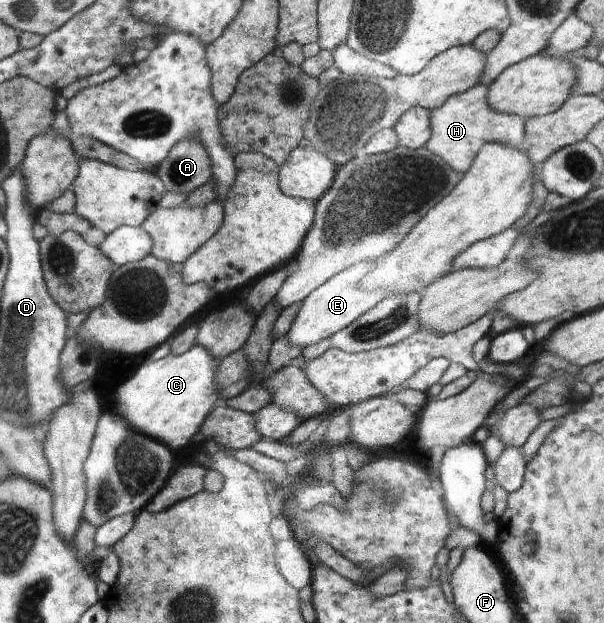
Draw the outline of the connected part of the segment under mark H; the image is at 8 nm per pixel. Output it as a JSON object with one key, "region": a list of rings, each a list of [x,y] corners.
{"region":[[[476,84],[464,93],[451,96],[442,107],[431,110],[431,139],[425,145],[432,153],[439,155],[452,169],[464,173],[472,165],[472,157],[482,149],[482,143],[508,144],[522,150],[524,118],[518,114],[496,111],[487,101],[490,91],[486,84]]]}

